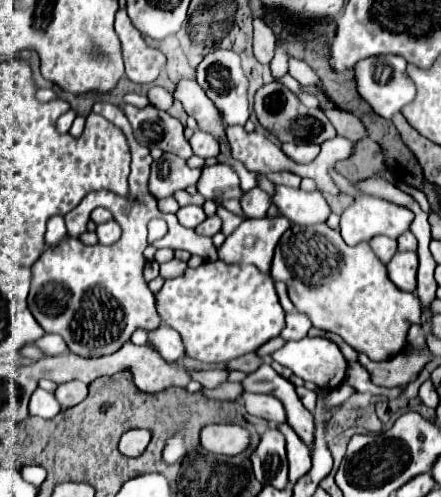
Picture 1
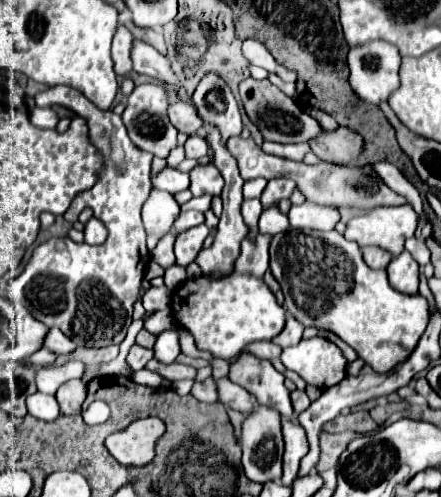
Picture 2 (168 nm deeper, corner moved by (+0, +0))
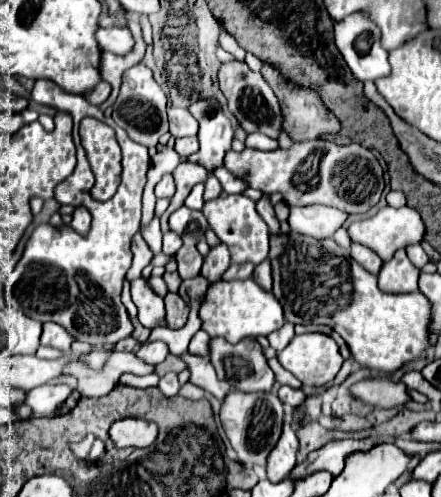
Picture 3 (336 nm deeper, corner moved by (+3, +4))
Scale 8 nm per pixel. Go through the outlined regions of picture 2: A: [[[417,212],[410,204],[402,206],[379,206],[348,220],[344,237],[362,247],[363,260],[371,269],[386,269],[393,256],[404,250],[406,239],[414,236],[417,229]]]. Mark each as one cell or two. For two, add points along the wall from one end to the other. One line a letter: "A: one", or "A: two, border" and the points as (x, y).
A: two, border (362, 248), (368, 245), (375, 245), (385, 248), (393, 255)

